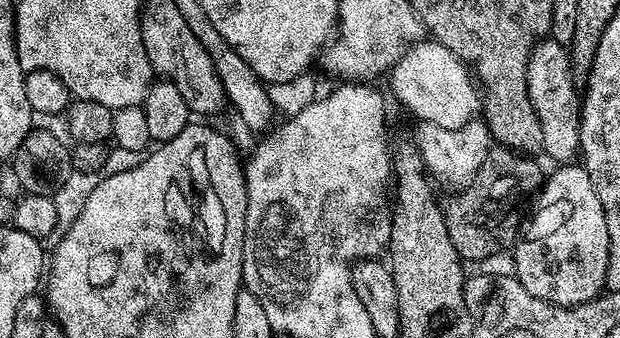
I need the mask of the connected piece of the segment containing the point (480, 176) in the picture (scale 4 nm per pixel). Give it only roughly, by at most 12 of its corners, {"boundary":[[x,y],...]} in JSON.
{"boundary":[[493,145],[443,203],[461,259],[515,247],[520,205],[546,181],[535,157]]}

